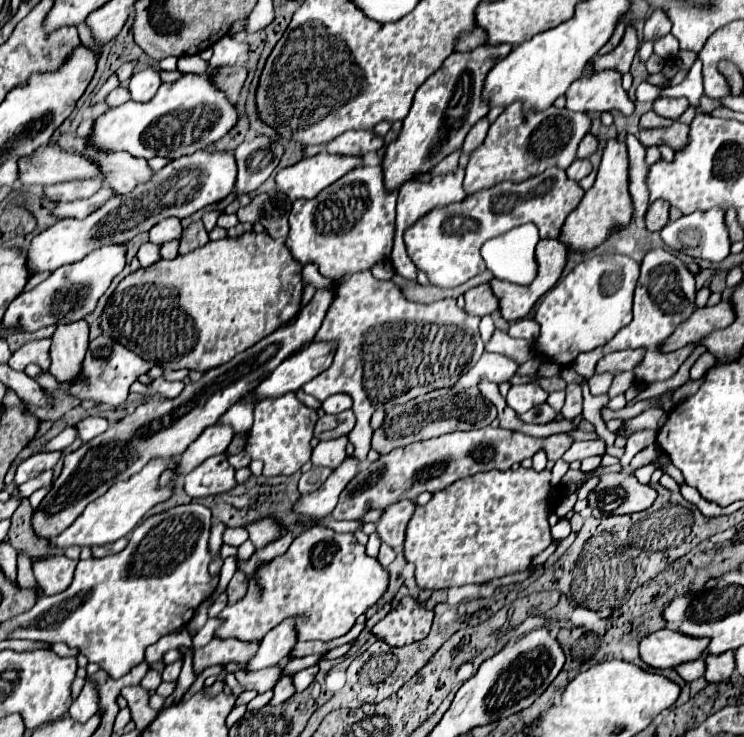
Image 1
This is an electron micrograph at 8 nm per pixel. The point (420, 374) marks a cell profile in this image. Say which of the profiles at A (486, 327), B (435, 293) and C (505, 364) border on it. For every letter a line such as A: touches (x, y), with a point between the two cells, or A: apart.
A: touches (478, 327)
B: touches (414, 300)
C: touches (467, 371)

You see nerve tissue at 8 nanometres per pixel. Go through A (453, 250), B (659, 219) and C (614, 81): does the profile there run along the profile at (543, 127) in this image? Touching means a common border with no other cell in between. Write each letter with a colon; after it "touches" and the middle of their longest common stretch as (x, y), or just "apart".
A: touches (516, 182)
B: apart
C: touches (574, 110)

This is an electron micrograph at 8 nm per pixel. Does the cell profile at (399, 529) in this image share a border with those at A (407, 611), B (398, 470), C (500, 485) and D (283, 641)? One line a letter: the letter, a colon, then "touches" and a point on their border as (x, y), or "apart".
A: apart
B: touches (398, 502)
C: touches (406, 527)
D: apart

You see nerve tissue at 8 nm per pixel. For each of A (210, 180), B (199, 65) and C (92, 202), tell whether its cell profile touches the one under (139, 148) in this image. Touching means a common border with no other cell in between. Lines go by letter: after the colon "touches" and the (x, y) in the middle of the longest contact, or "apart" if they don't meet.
A: touches (191, 153)
B: touches (194, 73)
C: apart

